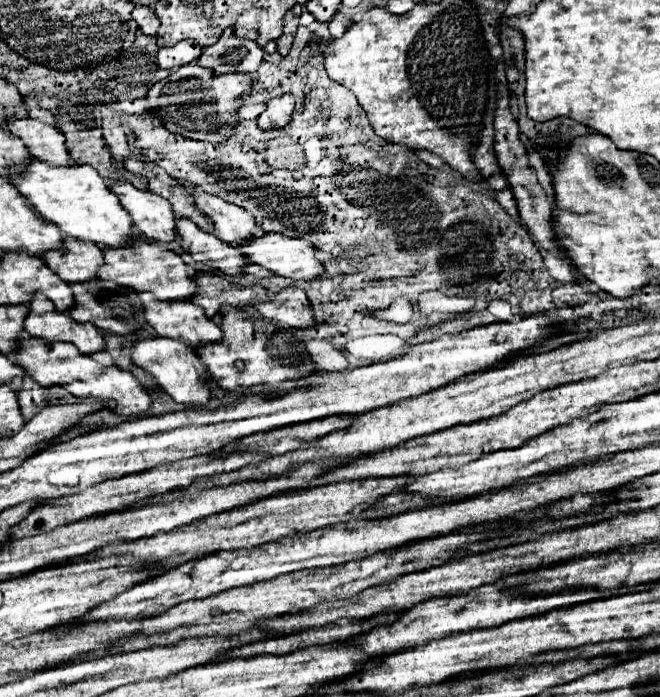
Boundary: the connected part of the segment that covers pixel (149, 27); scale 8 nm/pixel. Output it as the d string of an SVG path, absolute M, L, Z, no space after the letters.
M135 6L131 16L139 24L143 34L149 34L149 36L157 34L161 22L159 22L159 18L157 18L157 14L155 14L155 10L151 6Z

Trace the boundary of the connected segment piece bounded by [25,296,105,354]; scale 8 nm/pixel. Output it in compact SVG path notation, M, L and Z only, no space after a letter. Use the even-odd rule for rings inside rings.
M33 296L29 302L29 316L25 330L43 340L61 340L75 344L81 354L93 354L105 348L105 338L92 323L81 324L67 314L57 314L55 306L45 296ZM51 314L51 316L49 316Z

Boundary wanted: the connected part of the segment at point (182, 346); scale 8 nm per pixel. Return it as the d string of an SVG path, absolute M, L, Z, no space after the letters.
M147 336L139 338L133 346L131 360L135 366L147 370L157 378L161 388L181 404L193 404L193 406L203 406L209 400L209 390L205 382L205 368L195 352L195 348L187 346L185 342L173 342L171 338L161 338L161 336Z

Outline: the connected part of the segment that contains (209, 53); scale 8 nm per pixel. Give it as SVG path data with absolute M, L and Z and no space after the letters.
M227 28L213 46L203 48L203 54L197 60L197 64L203 68L211 68L215 76L221 76L231 72L239 74L255 72L261 60L263 60L263 50L255 42L237 38L233 34L233 28Z

